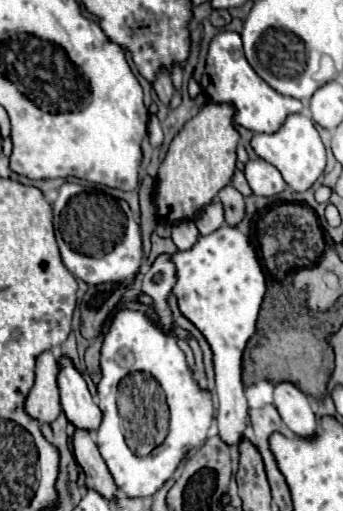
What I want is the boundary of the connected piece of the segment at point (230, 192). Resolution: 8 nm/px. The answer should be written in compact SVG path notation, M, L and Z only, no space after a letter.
M232 184L224 186L224 190L220 190L220 194L216 194L214 200L222 204L222 208L224 208L224 222L228 226L236 226L236 224L240 224L244 220L244 214L246 214L244 196Z

